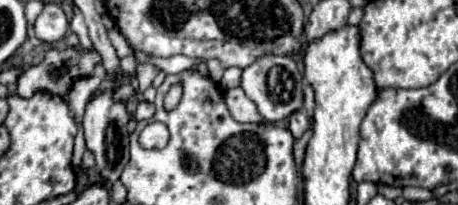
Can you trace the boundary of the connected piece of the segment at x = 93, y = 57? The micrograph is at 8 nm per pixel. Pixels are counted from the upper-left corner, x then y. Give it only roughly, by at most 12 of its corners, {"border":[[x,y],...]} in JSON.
{"border":[[50,49],[16,83],[20,97],[46,89],[64,97],[92,73],[96,51]]}

